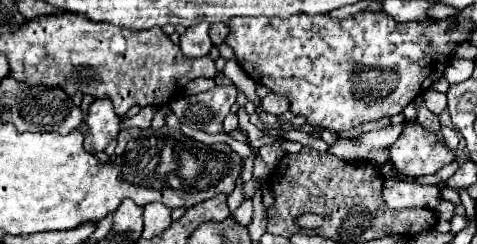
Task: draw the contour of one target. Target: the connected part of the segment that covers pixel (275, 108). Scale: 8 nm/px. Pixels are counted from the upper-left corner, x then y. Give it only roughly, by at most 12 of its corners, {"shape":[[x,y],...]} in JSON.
{"shape":[[268,93],[262,109],[278,117],[288,111],[286,97]]}

